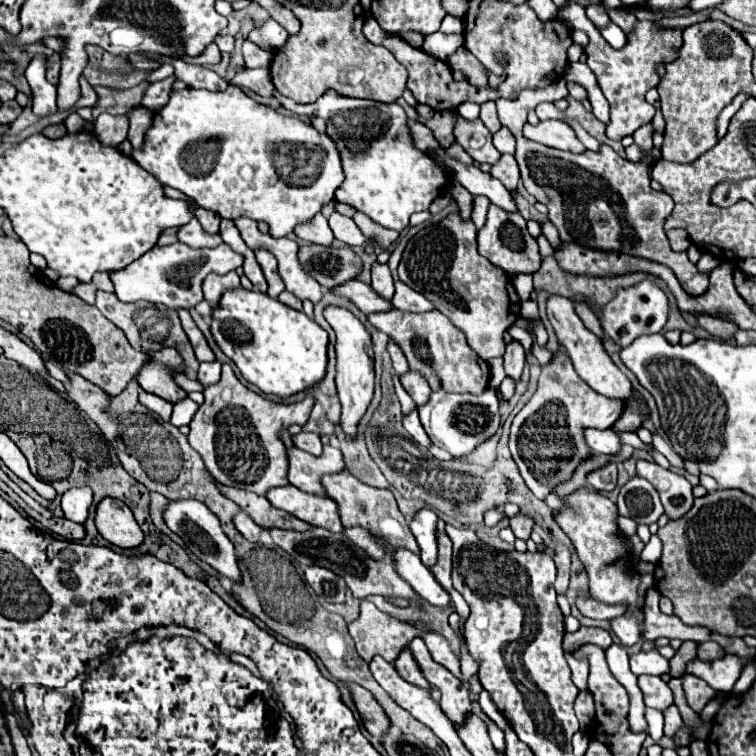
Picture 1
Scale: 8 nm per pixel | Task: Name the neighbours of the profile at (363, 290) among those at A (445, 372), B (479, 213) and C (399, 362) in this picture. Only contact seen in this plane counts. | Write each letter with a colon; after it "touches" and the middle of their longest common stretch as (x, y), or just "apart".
A: touches (379, 311)
B: apart
C: apart

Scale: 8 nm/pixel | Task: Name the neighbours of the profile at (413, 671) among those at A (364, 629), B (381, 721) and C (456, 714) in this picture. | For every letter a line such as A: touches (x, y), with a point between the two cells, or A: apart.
A: touches (398, 653)
B: apart
C: touches (419, 665)

